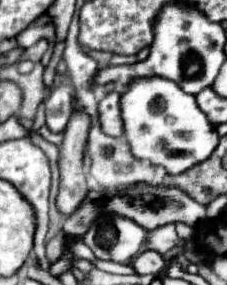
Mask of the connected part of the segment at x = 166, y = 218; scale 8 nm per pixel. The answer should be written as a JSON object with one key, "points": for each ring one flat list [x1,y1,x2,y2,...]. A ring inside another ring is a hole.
{"points":[[139,184,139,186,131,186,131,188,125,188,125,190,103,190,103,192,89,192,87,198,83,200,83,204,77,208,75,214,71,214,67,220,65,220,65,226,63,226,63,234,65,236,71,236,71,238,81,238,91,222,105,214,105,212,115,212,119,216,125,216,125,218,131,218,135,220,139,226,143,226,145,230,153,230,153,228,159,228,163,224,169,224,169,222,185,222,189,226,197,226,199,222,205,220,205,206,197,204,195,200,191,200,183,190,171,186,171,188,165,188,165,186,147,186,147,184]]}

